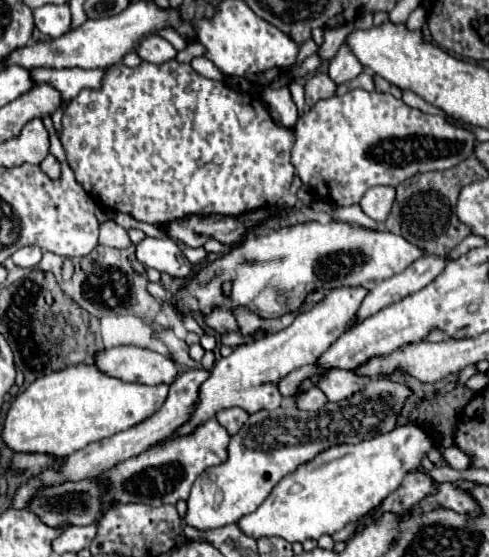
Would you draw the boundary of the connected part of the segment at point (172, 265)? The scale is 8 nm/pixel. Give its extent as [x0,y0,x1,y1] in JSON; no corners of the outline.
[137,238,191,278]

